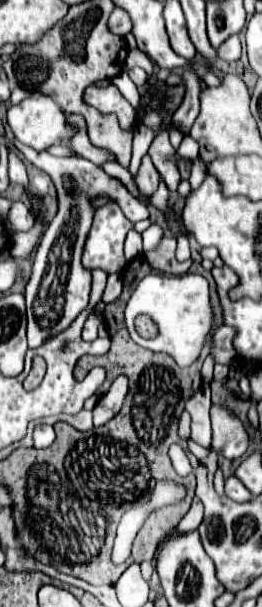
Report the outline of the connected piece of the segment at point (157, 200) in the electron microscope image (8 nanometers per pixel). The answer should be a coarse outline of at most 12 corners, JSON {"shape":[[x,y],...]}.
{"shape":[[161,181],[159,189],[149,197],[149,203],[159,211],[171,213],[167,201],[169,191]]}

